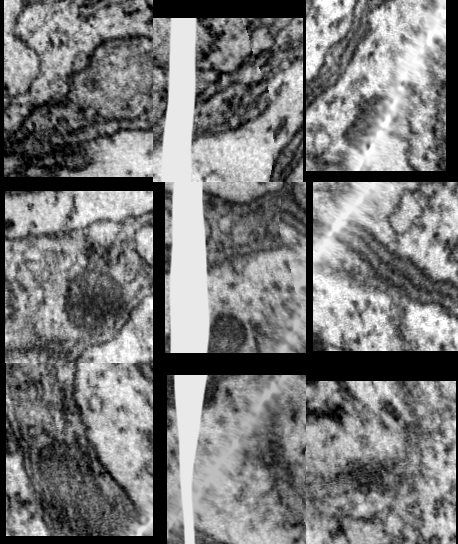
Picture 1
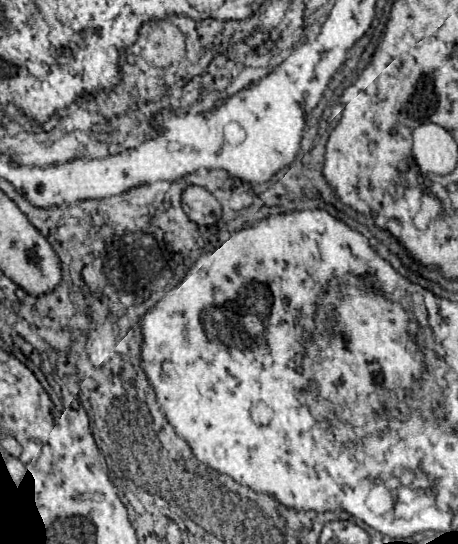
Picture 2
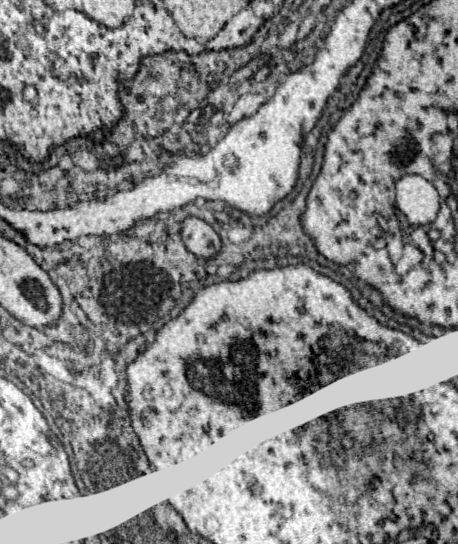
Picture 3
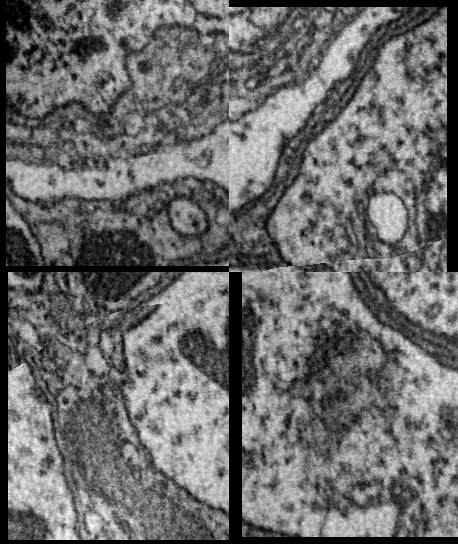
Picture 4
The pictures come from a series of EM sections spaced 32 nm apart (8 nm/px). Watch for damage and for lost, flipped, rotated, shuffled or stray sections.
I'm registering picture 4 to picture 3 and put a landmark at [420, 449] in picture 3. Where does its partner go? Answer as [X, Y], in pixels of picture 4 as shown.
[399, 418]

